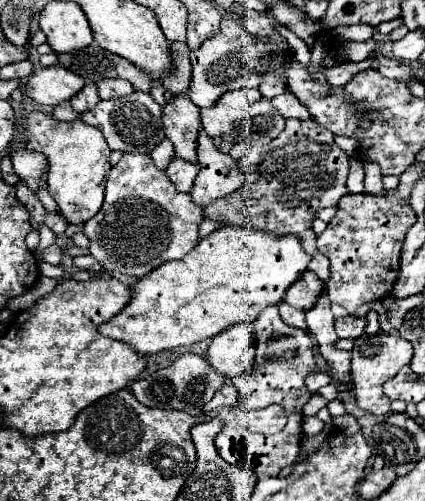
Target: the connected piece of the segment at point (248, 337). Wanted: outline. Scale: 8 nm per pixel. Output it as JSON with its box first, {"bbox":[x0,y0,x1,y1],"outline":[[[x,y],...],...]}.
{"bbox":[207,323,255,379],"outline":[[[235,323],[229,329],[217,333],[207,351],[207,361],[229,379],[249,371],[253,357],[255,337],[249,323]]]}

